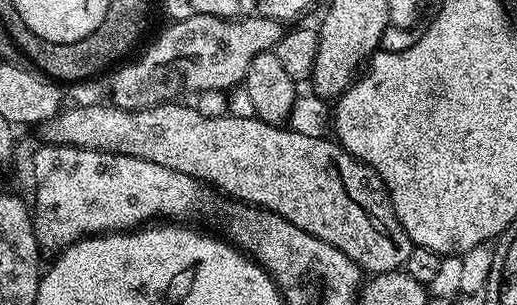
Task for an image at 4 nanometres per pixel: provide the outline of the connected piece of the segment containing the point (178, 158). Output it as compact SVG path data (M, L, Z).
M113 103L105 104L63 108L40 126L41 140L48 145L75 145L148 159L148 163L160 163L160 167L172 167L172 171L180 171L180 175L188 175L215 190L218 188L235 202L267 209L269 213L280 215L288 223L300 227L300 231L308 231L308 235L316 235L316 239L332 243L336 251L344 251L344 255L348 255L348 259L355 261L367 274L387 273L405 266L412 242L400 219L396 219L380 175L347 153L337 140L329 136L300 135L292 128L270 125L255 116L200 115L193 104L159 103L145 109L120 109Z

